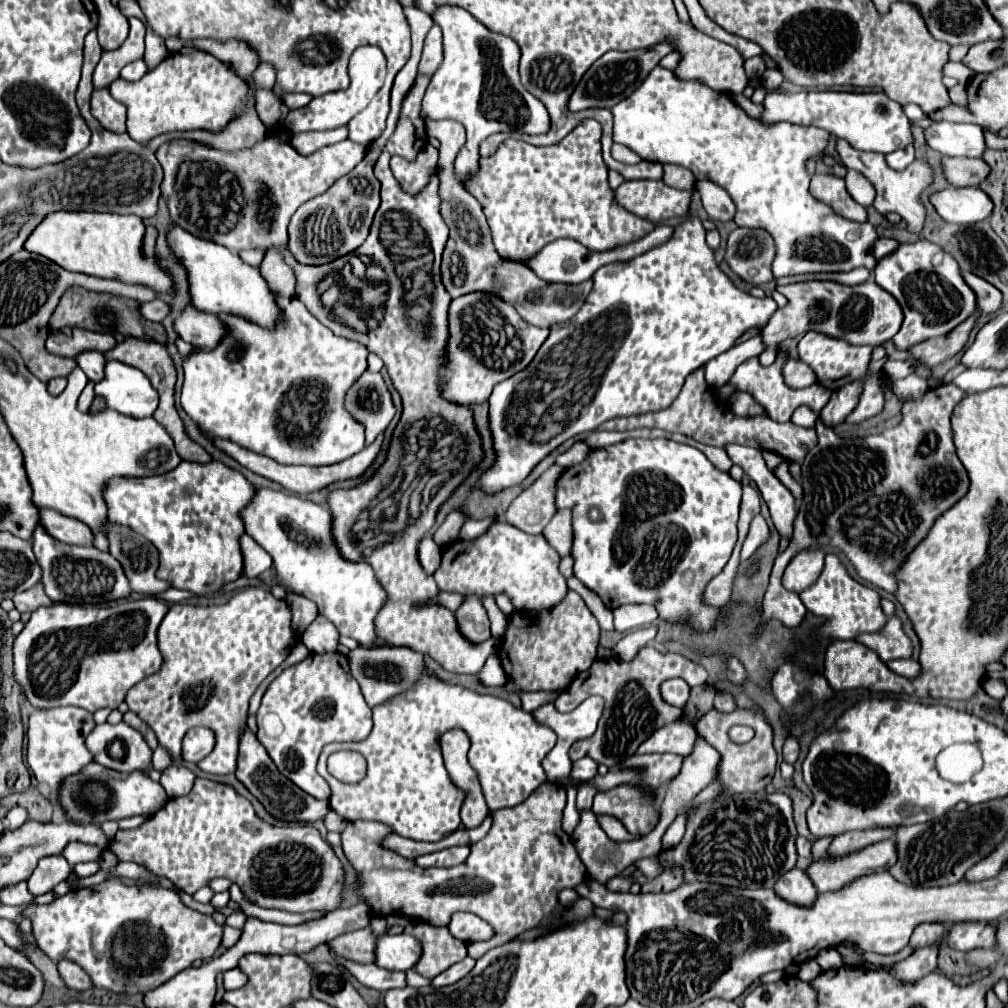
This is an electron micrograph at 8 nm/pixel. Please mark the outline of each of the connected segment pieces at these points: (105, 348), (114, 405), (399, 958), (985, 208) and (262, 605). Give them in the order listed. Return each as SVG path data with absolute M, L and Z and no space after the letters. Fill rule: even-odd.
M68 329L52 331L46 341L46 349L58 357L76 359L84 351L98 351L108 353L116 347L116 339L108 333L94 333L84 329Z
M108 361L104 373L106 377L96 383L94 392L104 395L110 409L134 419L150 417L156 411L158 391L142 371L120 361Z
M382 935L376 941L376 965L392 971L412 969L416 959L420 959L420 943L412 935Z
M948 187L930 197L938 215L948 223L978 223L986 219L994 203L992 199L978 187Z
M248 587L248 589L244 589L244 591L236 593L236 595L232 595L230 601L224 603L224 605L196 607L196 605L188 605L188 603L174 603L174 605L168 609L166 617L162 619L162 623L160 623L160 627L158 627L158 647L160 647L160 651L162 651L162 655L164 655L164 667L162 667L160 675L152 675L152 677L140 681L136 687L132 687L132 689L128 691L128 695L126 695L126 703L128 703L130 711L134 711L142 721L146 721L146 723L154 729L154 733L156 733L156 737L158 737L158 743L160 743L174 759L180 759L180 757L182 757L182 739L184 739L184 735L186 735L188 729L192 729L192 727L208 727L208 729L212 729L212 731L216 733L216 747L214 747L214 751L210 753L210 757L206 757L206 759L200 761L198 767L200 767L202 771L210 773L210 775L226 775L226 773L232 773L232 771L236 771L236 763L238 763L238 743L240 743L242 733L246 731L248 701L250 701L252 693L258 689L258 685L268 677L268 673L272 673L272 671L288 657L290 649L292 649L298 641L300 641L300 635L298 635L298 631L292 629L292 613L290 613L288 603L286 603L284 599L272 597L270 591L260 589L260 587Z

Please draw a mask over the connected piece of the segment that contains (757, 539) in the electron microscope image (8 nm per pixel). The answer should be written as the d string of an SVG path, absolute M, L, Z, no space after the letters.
M756 515L750 523L750 529L748 529L748 535L742 543L742 551L740 551L740 559L746 559L746 553L754 553L762 541L766 541L768 537L768 525L764 521L762 515Z

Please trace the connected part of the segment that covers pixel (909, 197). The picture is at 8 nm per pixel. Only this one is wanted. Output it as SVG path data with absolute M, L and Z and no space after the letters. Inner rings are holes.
M844 139L836 141L836 153L842 159L842 163L848 169L856 169L860 171L876 189L876 199L874 199L874 207L878 213L898 213L904 221L906 221L906 229L910 233L920 235L920 231L924 229L924 221L926 221L926 207L920 201L920 195L924 189L928 189L934 183L934 169L930 167L930 163L926 159L916 159L912 161L912 165L908 165L902 171L894 171L892 167L888 167L886 159L882 153L868 153L868 151L858 151L854 147L850 147Z

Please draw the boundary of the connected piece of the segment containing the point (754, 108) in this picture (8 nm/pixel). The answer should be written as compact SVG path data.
M732 95L732 99L736 99L736 103L740 103L740 107L744 107L744 111L748 113L748 115L752 115L752 117L760 117L764 111L762 111L762 103L760 105L756 105L756 103L752 103L748 97L744 97L744 95Z

